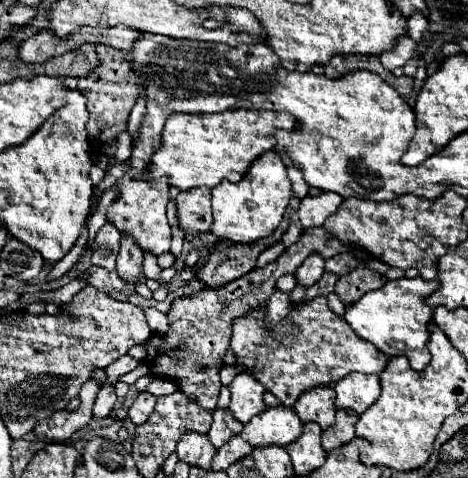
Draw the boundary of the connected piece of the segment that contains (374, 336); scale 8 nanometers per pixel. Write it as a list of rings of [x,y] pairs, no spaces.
[[[403,277],[397,281],[387,281],[381,289],[367,291],[361,299],[347,305],[345,321],[361,339],[373,343],[387,357],[405,355],[411,367],[415,371],[421,371],[431,359],[425,343],[429,335],[427,323],[433,319],[433,311],[425,305],[425,299],[431,293],[435,293],[437,287],[439,287],[437,281],[425,281],[421,277],[417,279]]]

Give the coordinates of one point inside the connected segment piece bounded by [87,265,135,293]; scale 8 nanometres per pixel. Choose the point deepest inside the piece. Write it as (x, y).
(100, 278)

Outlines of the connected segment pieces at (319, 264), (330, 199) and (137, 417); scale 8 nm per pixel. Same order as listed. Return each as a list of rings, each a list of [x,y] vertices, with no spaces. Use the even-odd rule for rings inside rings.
[[[311,253],[311,255],[303,261],[303,265],[297,269],[295,275],[297,275],[297,281],[299,281],[301,285],[311,287],[313,283],[317,283],[317,281],[321,279],[323,271],[325,271],[325,259],[323,259],[321,255],[317,255],[317,253]]]
[[[324,191],[321,195],[315,195],[315,197],[307,195],[301,201],[299,211],[297,211],[303,229],[321,227],[325,223],[325,219],[337,211],[337,207],[341,203],[343,203],[343,197],[330,191]]]
[[[141,391],[139,395],[137,395],[137,399],[135,399],[135,403],[131,405],[131,409],[129,409],[129,419],[135,423],[135,425],[139,425],[139,423],[145,423],[147,419],[149,419],[149,415],[153,413],[153,409],[155,409],[155,395],[151,395],[149,391]]]

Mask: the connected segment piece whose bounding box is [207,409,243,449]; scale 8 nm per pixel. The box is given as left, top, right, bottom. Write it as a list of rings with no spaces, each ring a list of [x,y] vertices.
[[[217,409],[213,413],[213,425],[207,435],[211,443],[219,449],[223,443],[227,443],[227,439],[231,439],[233,435],[239,435],[241,429],[243,429],[243,423],[237,423],[229,409]]]

